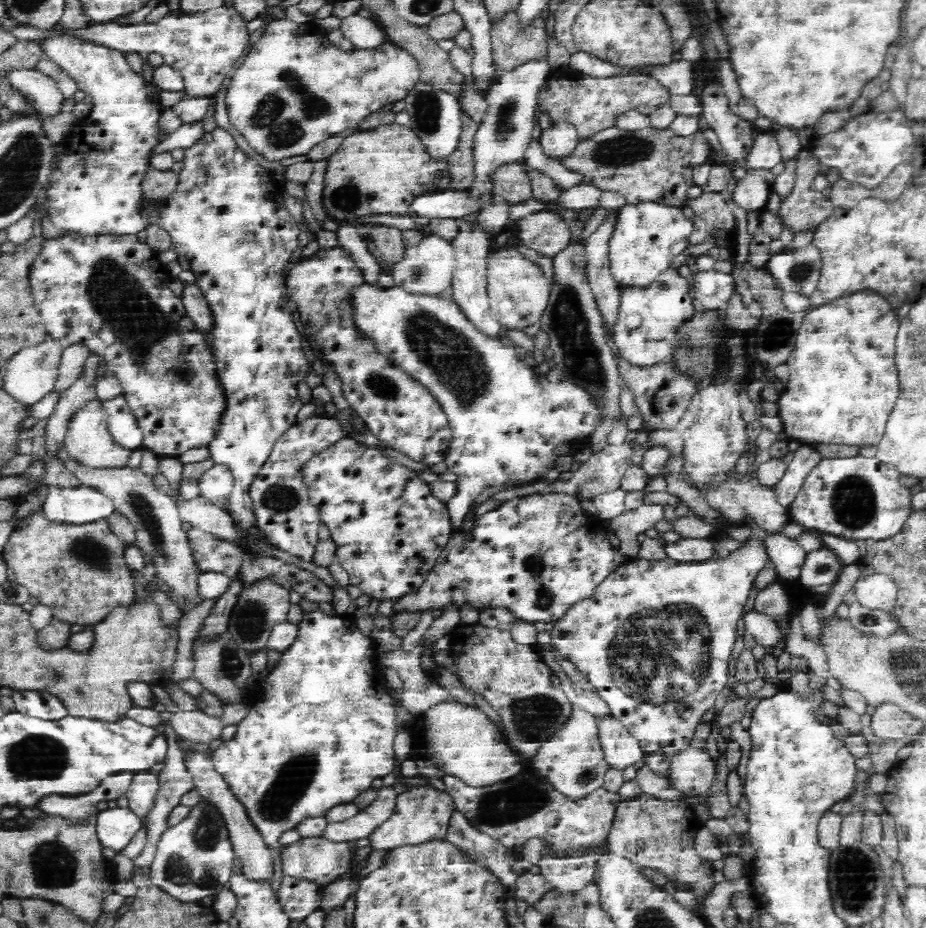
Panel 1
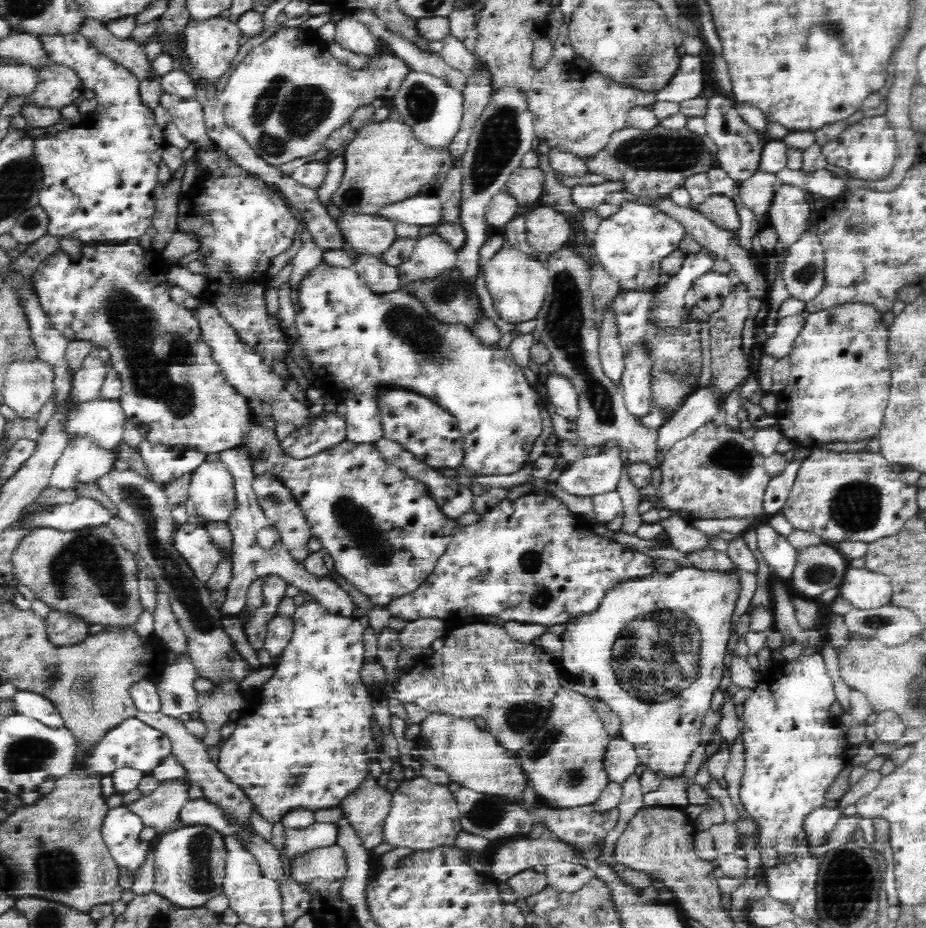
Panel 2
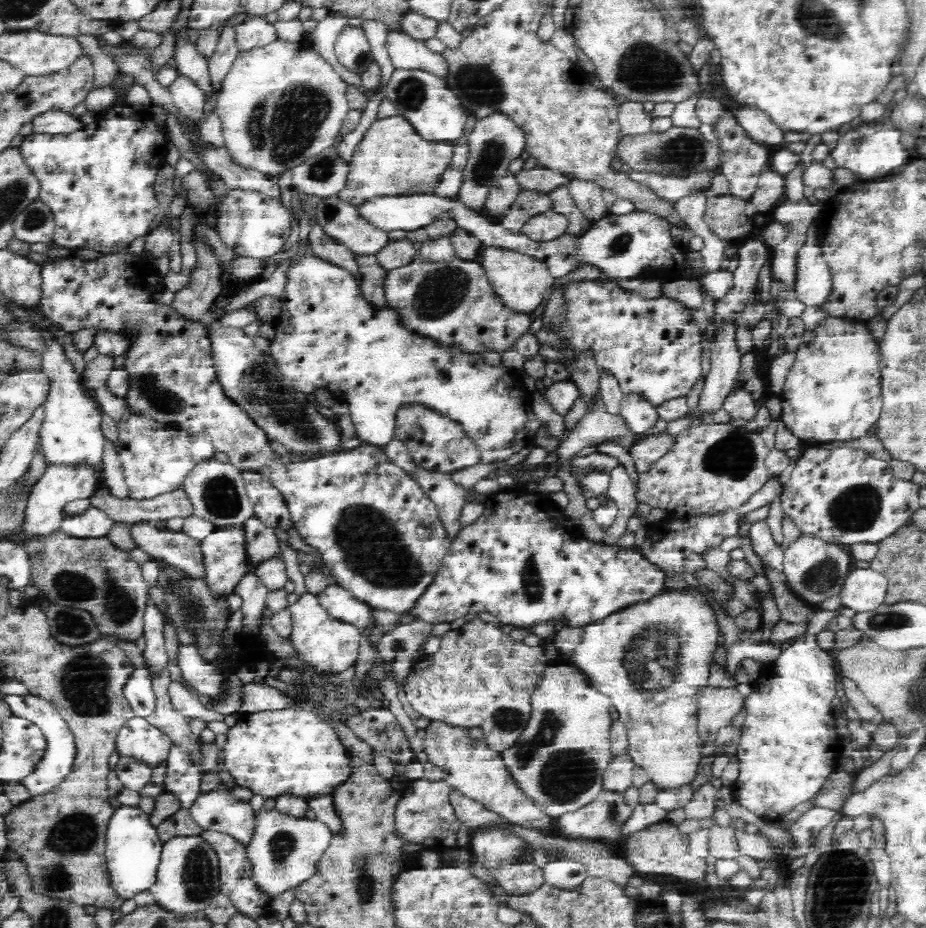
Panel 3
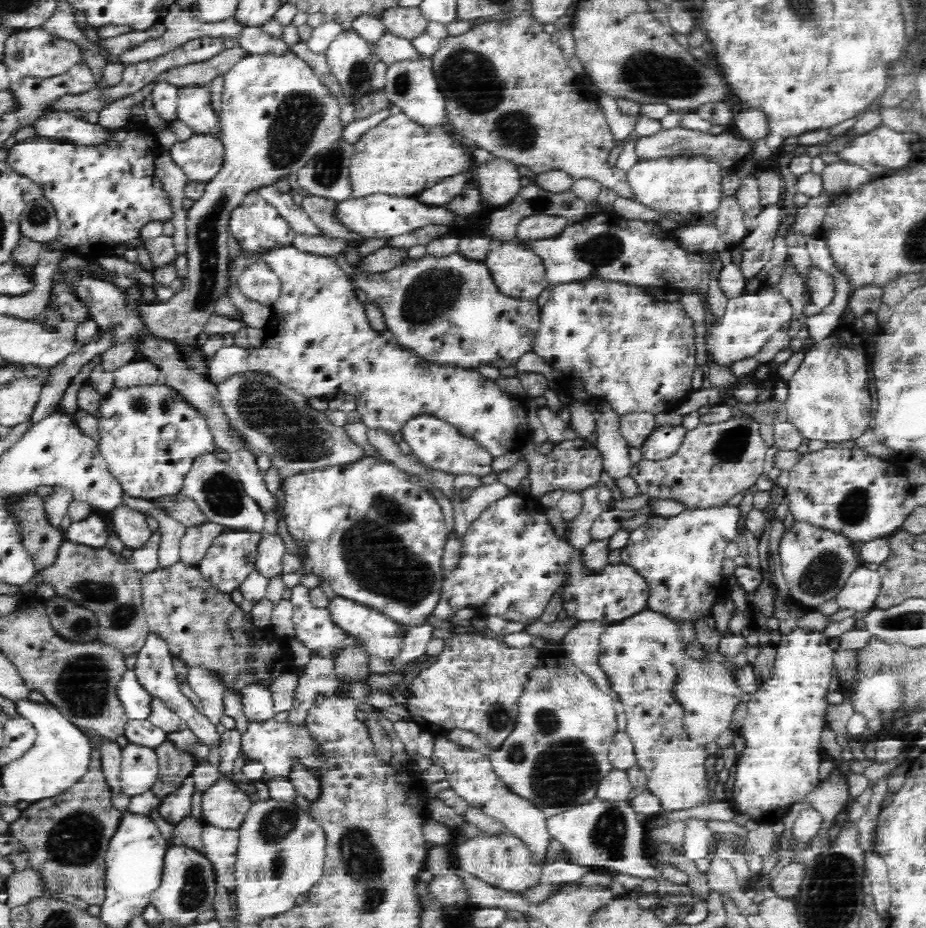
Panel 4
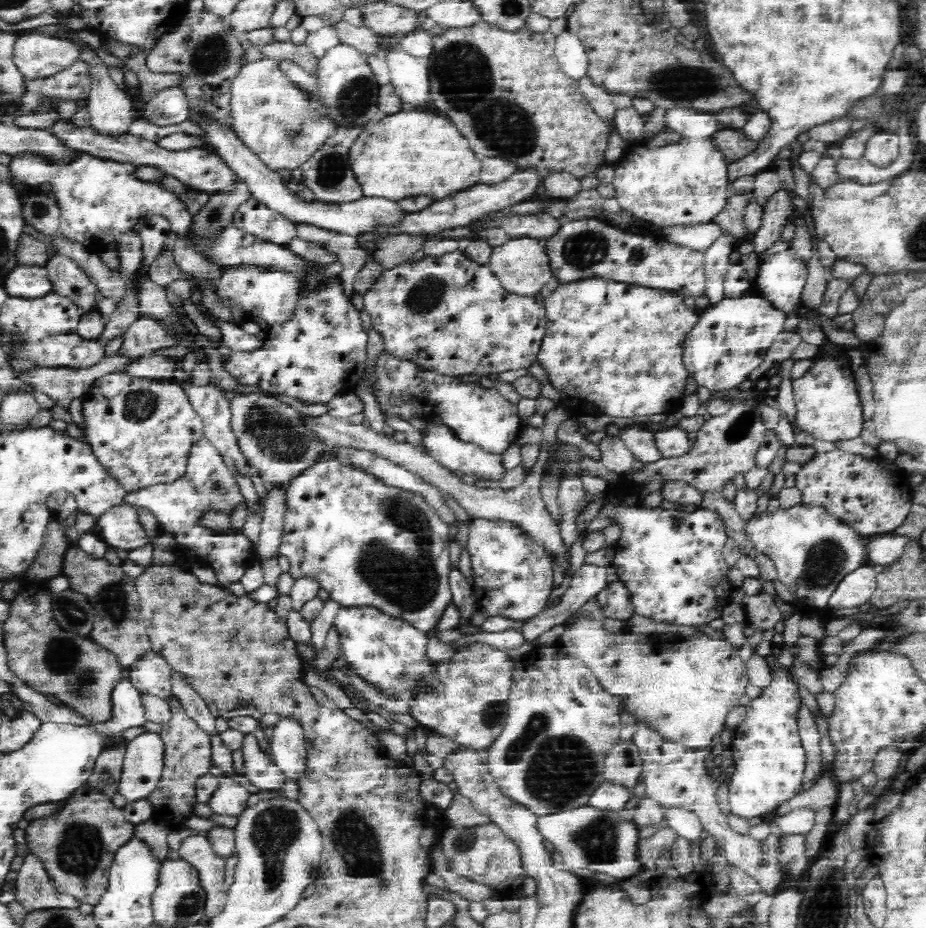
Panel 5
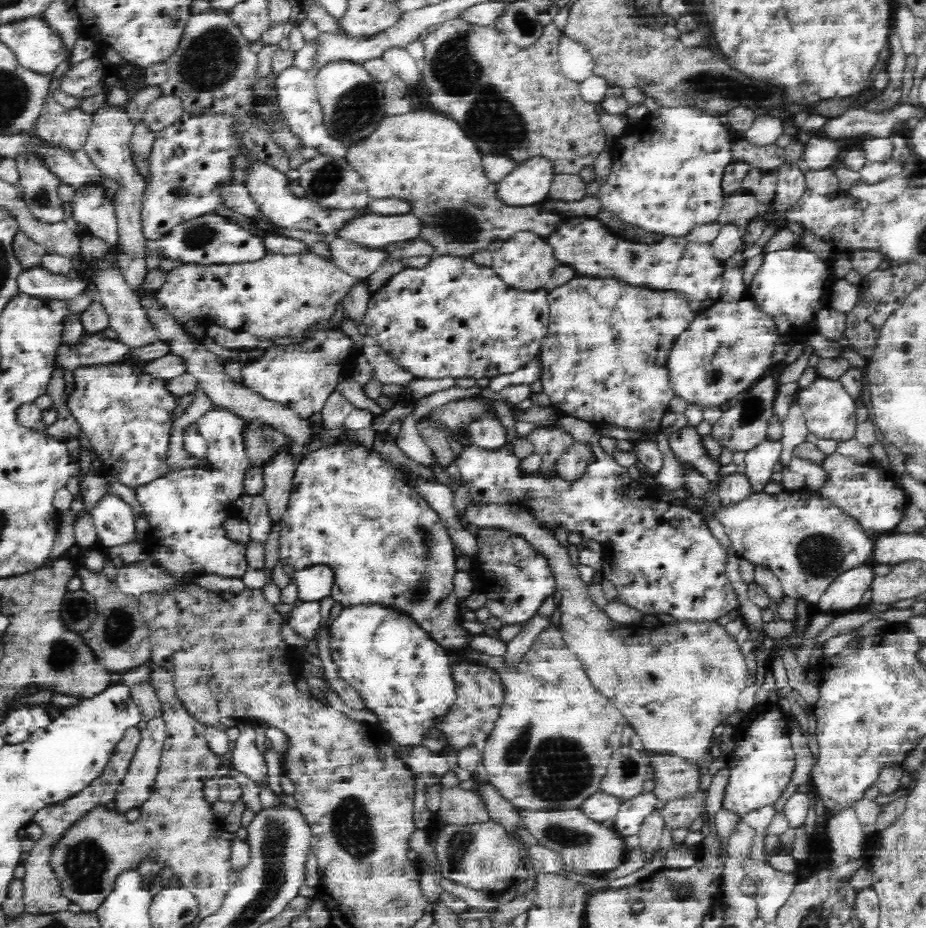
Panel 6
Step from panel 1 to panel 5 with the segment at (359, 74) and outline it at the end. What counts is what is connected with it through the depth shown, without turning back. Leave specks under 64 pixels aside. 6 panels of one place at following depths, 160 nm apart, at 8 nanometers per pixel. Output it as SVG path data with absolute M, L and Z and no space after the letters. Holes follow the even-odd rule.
M269 58L249 61L244 65L243 70L240 70L240 74L232 80L230 87L232 87L230 110L234 115L234 134L274 171L278 169L288 169L294 172L296 169L299 170L312 154L325 146L325 141L336 128L333 122L327 119L327 112L323 104L319 102L317 86L312 96L296 90L279 69L279 64ZM238 179L236 190L230 194L210 194L206 206L202 206L196 215L191 216L190 229L198 235L215 233L228 223L233 222L237 208L250 199L250 193L244 183ZM139 316L122 334L120 354L131 356L133 360L147 356L151 351L178 346L157 322Z

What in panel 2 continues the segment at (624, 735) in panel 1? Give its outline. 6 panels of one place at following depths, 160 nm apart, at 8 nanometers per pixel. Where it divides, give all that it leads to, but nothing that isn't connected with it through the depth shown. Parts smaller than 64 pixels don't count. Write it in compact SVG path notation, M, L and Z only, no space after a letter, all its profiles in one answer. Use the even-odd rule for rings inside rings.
M621 736L610 740L606 754L604 754L604 768L609 782L624 784L626 778L630 778L636 770L637 752L630 742L626 742Z

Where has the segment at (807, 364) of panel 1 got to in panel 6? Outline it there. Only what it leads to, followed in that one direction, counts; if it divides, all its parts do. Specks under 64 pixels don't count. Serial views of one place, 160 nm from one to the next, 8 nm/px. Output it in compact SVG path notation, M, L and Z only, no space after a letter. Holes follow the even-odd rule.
M818 378L808 389L796 394L797 404L800 406L809 432L819 439L837 440L837 442L850 440L855 435L857 426L856 406L852 397L844 391L840 380L830 381Z

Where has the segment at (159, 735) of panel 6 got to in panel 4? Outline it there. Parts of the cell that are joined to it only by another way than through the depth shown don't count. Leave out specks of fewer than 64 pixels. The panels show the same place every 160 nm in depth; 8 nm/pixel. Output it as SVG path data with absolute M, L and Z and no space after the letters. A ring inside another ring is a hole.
M132 742L124 746L119 772L119 785L122 793L131 798L151 790L158 774L156 749Z

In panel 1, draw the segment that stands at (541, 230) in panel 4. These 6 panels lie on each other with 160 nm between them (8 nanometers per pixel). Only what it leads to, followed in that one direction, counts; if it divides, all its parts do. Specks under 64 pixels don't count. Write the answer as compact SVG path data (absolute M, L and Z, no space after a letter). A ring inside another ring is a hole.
M552 211L533 212L518 222L519 243L552 258L568 246L571 232L564 219Z

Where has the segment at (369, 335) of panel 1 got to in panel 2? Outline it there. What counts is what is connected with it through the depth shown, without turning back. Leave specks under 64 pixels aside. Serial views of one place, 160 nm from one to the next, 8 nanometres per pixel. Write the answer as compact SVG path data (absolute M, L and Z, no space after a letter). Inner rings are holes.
M322 261L318 266L308 270L300 279L298 285L298 302L294 306L294 314L296 314L296 334L298 334L298 344L300 348L298 356L308 362L310 372L314 374L314 378L322 382L331 392L335 394L337 399L342 400L346 404L346 441L354 444L372 444L374 445L380 438L384 438L383 416L380 415L381 397L388 391L399 389L400 391L415 392L426 398L430 398L432 403L436 402L437 406L444 408L459 423L458 428L462 437L464 437L464 462L462 465L474 472L474 474L482 476L506 475L512 474L520 470L528 460L536 438L542 434L542 416L540 416L541 408L538 407L538 395L522 372L521 368L516 365L513 355L508 349L503 350L499 346L488 348L482 346L480 341L474 337L472 331L463 326L446 326L445 324L437 324L433 320L429 320L421 308L421 304L417 300L413 300L402 290L397 289L396 292L390 294L374 294L370 292L364 284L360 282L357 271L351 267L334 267ZM553 373L550 376L549 388L556 414L572 423L575 422L578 418L579 407L573 385L566 378Z

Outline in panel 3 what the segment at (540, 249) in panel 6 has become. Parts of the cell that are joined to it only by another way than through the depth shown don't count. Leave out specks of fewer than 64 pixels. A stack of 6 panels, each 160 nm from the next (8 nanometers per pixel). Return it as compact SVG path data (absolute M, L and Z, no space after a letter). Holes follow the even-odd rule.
M485 247L482 252L482 266L491 282L494 293L504 301L505 306L516 311L530 314L543 302L547 291L554 284L546 265L532 255L522 254L515 250L496 247Z

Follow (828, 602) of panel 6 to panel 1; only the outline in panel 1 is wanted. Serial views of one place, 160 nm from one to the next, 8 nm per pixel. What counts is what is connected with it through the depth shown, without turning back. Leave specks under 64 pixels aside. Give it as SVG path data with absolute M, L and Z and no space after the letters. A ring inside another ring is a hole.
M861 573L851 591L862 606L890 612L896 602L897 584L884 573Z

